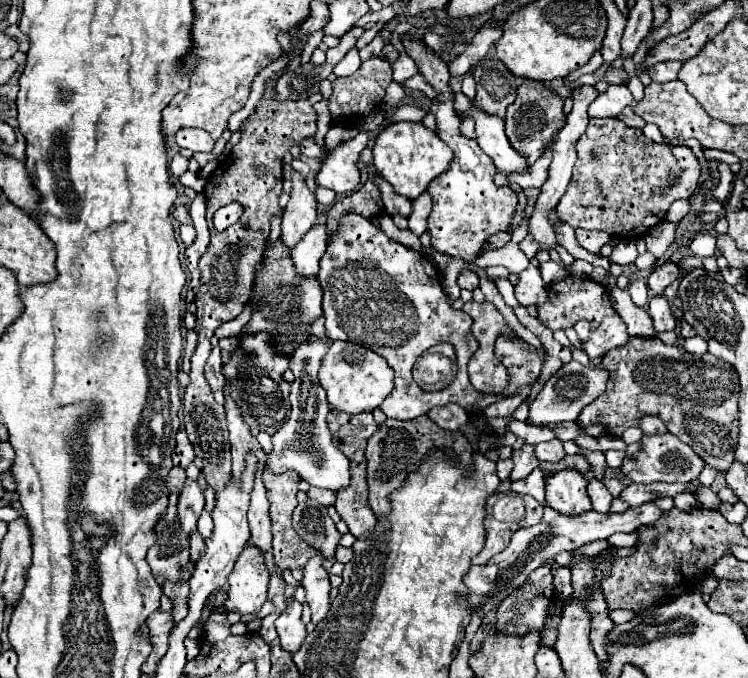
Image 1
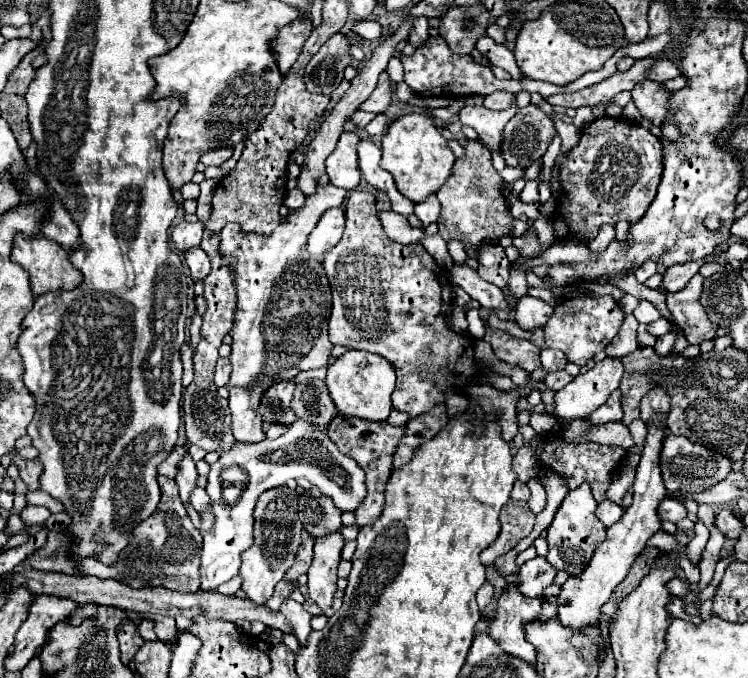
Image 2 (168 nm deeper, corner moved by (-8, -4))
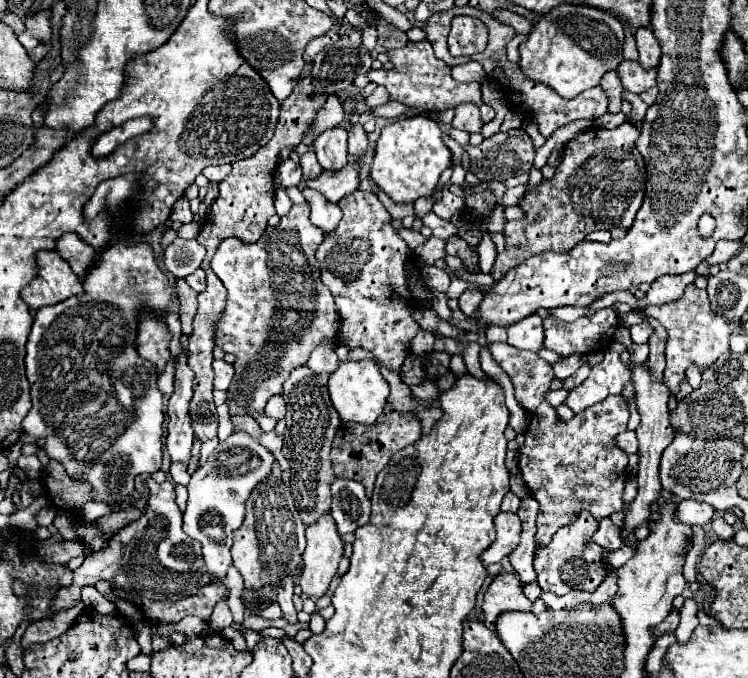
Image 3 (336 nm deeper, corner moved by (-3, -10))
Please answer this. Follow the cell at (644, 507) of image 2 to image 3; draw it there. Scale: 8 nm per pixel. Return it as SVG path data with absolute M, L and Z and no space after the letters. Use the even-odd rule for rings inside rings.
M628 362L628 368L632 370L632 384L636 390L636 406L640 412L640 426L636 430L638 434L638 442L640 442L640 470L638 470L638 496L634 502L630 502L630 510L626 512L624 518L624 530L620 530L620 536L626 540L630 532L634 532L642 522L648 520L650 516L650 504L656 502L656 498L660 496L660 456L664 452L664 448L674 440L674 430L670 426L670 412L668 412L668 398L670 398L670 390L666 390L666 386L658 380L654 380L650 376L650 368L646 364L634 364Z

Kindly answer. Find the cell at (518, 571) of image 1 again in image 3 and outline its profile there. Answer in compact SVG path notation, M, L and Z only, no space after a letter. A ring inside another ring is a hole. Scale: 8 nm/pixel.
M680 500L676 510L676 518L684 524L708 526L714 516L716 516L716 510L710 504L696 502L696 500Z

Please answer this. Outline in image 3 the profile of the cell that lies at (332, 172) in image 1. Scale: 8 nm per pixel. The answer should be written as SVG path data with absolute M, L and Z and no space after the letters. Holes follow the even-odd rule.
M336 126L330 130L324 130L314 140L314 150L318 156L318 162L324 170L340 170L348 164L348 144L346 144L346 128Z

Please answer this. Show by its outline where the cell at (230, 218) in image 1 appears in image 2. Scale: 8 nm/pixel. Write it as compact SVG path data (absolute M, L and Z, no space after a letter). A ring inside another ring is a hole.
M333 184L319 186L315 194L309 196L301 208L291 212L287 222L279 224L269 236L243 234L237 222L229 222L221 230L221 254L225 258L225 264L229 264L235 270L235 282L237 282L237 312L235 312L235 324L229 332L233 336L231 344L233 372L227 384L229 408L233 418L233 436L237 442L253 444L265 440L265 434L261 430L261 416L257 414L259 396L263 394L263 388L269 388L279 380L293 380L301 370L321 368L329 364L333 348L327 338L327 324L331 314L331 288L321 262L311 260L307 256L305 242L315 224L319 222L321 214L333 206L341 206L345 202L345 196L347 190L337 188Z

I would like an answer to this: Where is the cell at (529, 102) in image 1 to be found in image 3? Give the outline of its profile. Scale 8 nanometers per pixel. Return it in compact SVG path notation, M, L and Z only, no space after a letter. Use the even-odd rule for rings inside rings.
M518 128L518 130L510 130L510 132L498 132L492 138L486 138L478 146L466 146L466 154L468 154L468 160L470 160L470 170L480 180L504 182L512 176L520 176L520 174L528 172L534 164L536 150L534 150L530 136L522 128Z

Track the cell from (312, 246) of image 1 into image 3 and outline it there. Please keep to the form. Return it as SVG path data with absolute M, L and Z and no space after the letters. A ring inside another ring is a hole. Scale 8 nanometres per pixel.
M304 188L302 190L308 206L310 206L310 222L316 224L318 228L322 228L324 232L334 230L334 226L338 226L338 222L342 220L342 210L338 208L338 204L328 202L318 190L310 190Z

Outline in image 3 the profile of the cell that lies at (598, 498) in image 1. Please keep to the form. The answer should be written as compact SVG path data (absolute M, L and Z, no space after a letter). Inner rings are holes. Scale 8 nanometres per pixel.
M604 518L598 524L598 530L594 534L594 542L600 544L604 550L618 550L624 544L620 534L618 534L618 526L614 526L610 518Z

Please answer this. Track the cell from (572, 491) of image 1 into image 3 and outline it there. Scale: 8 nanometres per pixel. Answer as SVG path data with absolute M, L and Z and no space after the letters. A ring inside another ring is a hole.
M580 514L578 522L564 526L558 530L548 546L544 546L534 556L534 570L538 574L538 586L542 592L552 592L556 596L564 596L570 590L594 592L600 582L606 578L606 562L604 550L592 542L592 534L598 528L598 522L590 518L590 514Z

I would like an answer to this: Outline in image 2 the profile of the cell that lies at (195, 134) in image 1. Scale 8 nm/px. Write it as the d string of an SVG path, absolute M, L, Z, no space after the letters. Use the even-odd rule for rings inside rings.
M225 146L223 148L209 148L207 152L201 154L201 162L205 166L219 166L225 160L229 160L231 154L233 154L233 148L225 148Z

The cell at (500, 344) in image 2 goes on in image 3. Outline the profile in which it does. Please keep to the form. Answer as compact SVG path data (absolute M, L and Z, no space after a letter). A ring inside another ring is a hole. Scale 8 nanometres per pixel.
M506 342L490 344L494 360L510 376L514 384L514 396L518 404L530 414L526 440L520 446L518 468L530 490L530 496L538 500L538 532L536 550L546 546L558 528L572 524L582 510L588 510L596 520L608 518L614 512L626 512L628 506L622 500L626 484L628 454L616 446L616 436L626 432L628 404L622 396L610 396L604 402L575 414L570 422L558 418L556 410L544 400L550 390L550 364L533 352L518 350Z

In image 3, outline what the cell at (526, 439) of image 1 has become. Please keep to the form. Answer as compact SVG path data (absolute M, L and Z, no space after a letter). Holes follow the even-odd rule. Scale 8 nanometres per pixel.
M622 432L618 434L618 446L626 452L626 454L636 454L638 452L638 440L634 432Z

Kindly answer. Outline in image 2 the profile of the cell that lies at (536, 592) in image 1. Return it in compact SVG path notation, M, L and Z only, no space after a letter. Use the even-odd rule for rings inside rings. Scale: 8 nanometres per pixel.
M541 556L527 560L517 572L517 582L511 584L529 598L543 598L543 590L553 584L557 570Z

